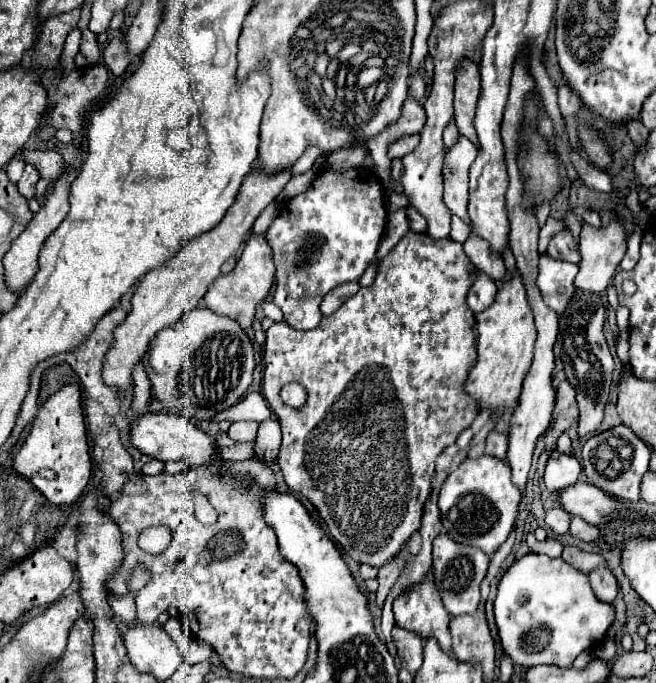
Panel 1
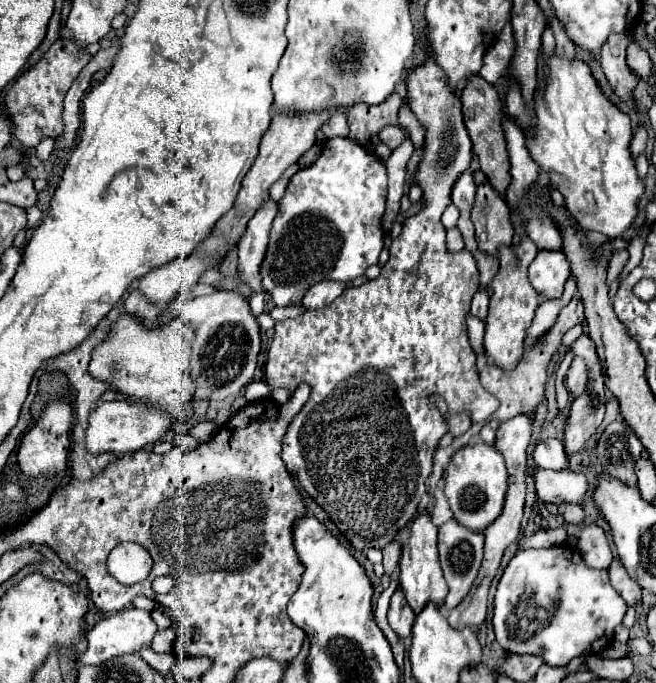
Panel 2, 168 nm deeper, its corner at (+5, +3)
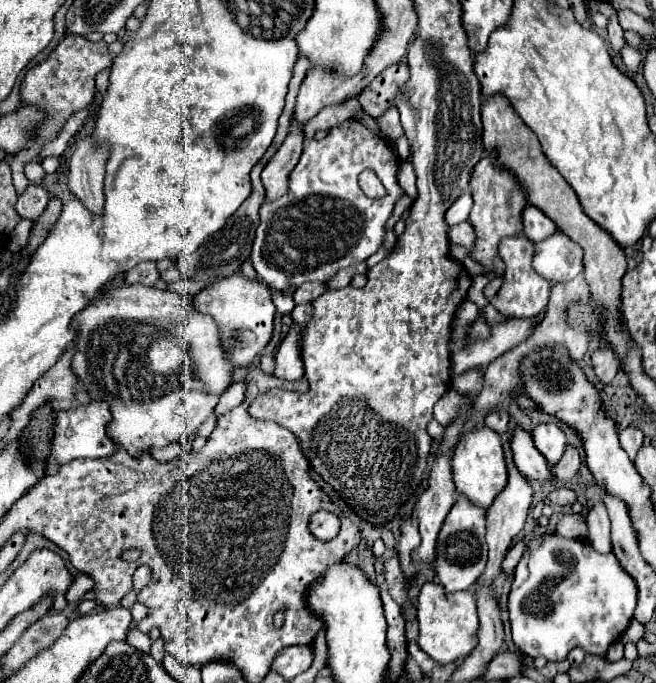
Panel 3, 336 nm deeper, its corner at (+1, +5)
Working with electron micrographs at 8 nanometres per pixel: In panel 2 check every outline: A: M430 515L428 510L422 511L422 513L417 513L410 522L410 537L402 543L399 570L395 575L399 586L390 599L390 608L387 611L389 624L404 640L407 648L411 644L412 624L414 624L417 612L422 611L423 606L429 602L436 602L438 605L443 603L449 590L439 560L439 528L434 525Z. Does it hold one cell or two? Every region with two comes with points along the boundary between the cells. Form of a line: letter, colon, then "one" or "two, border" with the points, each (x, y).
A: two, border (400, 586), (405, 594), (405, 600), (416, 612)

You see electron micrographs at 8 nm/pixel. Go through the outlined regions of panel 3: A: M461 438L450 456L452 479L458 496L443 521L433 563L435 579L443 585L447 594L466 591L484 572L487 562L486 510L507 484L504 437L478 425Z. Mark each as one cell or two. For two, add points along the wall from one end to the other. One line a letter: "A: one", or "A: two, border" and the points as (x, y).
A: two, border (458, 495), (461, 493), (472, 504), (479, 505), (485, 510)

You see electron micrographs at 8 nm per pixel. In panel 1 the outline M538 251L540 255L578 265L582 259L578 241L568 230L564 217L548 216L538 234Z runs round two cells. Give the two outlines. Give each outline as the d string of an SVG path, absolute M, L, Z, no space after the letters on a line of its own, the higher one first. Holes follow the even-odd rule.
M548 216L547 222L543 228L540 228L538 234L538 251L540 255L546 255L547 247L551 238L554 238L556 234L564 232L567 230L566 222L563 218L554 218L553 216Z
M568 229L551 238L546 255L555 260L571 262L578 265L582 259L579 252L578 241Z

